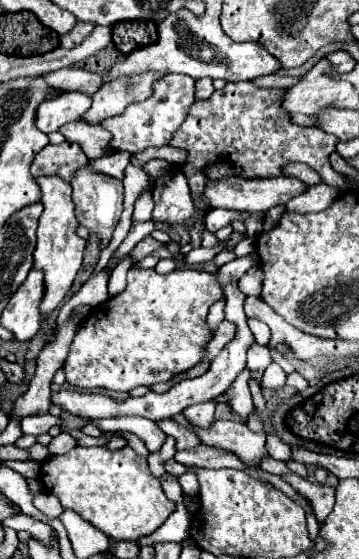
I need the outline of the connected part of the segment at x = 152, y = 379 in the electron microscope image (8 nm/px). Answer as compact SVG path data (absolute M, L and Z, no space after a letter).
M129 269L127 289L93 307L89 317L81 323L65 359L67 381L81 389L105 387L119 393L129 393L139 385L169 381L169 377L187 371L201 361L203 347L209 341L207 311L221 297L221 285L205 271L175 269L169 275L159 275L155 269Z

